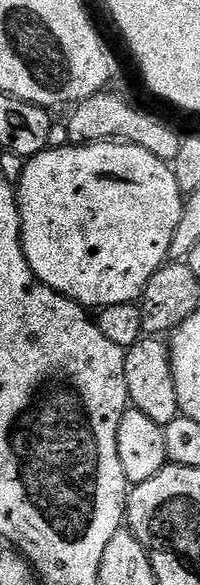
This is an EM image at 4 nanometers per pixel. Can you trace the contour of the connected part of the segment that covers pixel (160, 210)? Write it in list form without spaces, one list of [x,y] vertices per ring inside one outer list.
[[[103,142],[101,144],[80,144],[63,148],[49,148],[46,151],[29,157],[16,185],[18,213],[22,219],[22,249],[28,258],[28,266],[34,272],[34,278],[47,284],[51,290],[67,296],[75,304],[87,310],[101,310],[108,306],[133,304],[141,301],[142,291],[148,286],[152,274],[167,263],[172,234],[176,234],[176,226],[180,226],[184,194],[174,177],[174,169],[166,164],[150,148],[142,148],[129,142]]]

